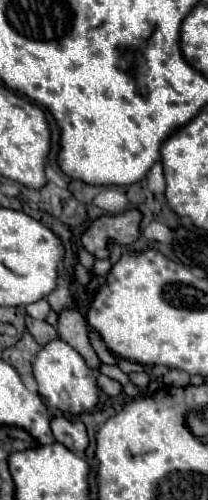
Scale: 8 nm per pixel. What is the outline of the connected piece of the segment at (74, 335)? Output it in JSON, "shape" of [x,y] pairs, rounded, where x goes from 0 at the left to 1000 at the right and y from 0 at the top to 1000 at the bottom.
{"shape":[[[303,620],[284,628],[284,648],[274,648],[274,664],[293,680],[313,680],[332,692],[351,692],[370,704],[389,704],[389,712],[409,716],[409,724],[466,740],[476,736],[476,716],[447,704],[438,688],[428,688],[428,652],[418,640],[370,624],[370,620]]]}

